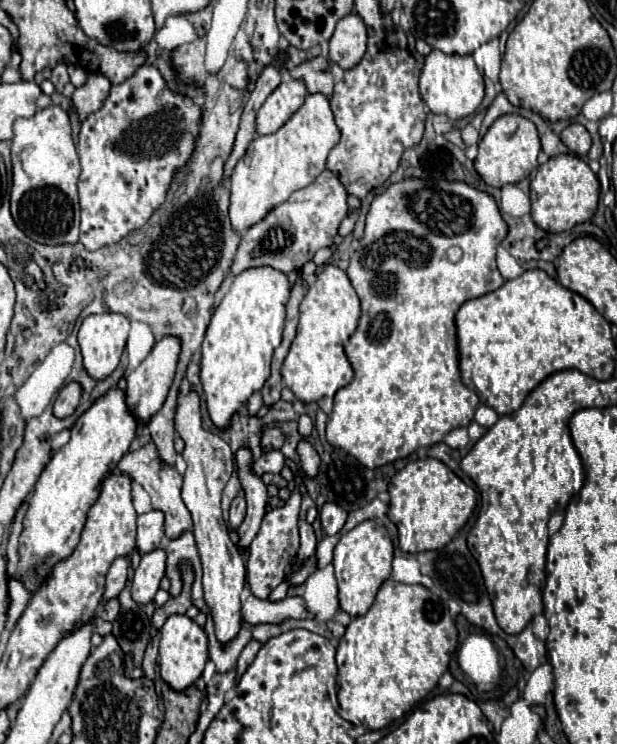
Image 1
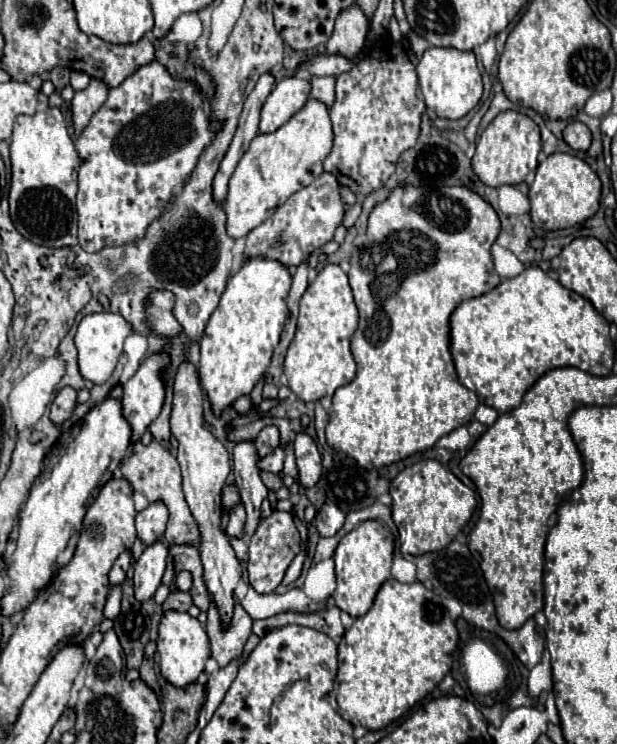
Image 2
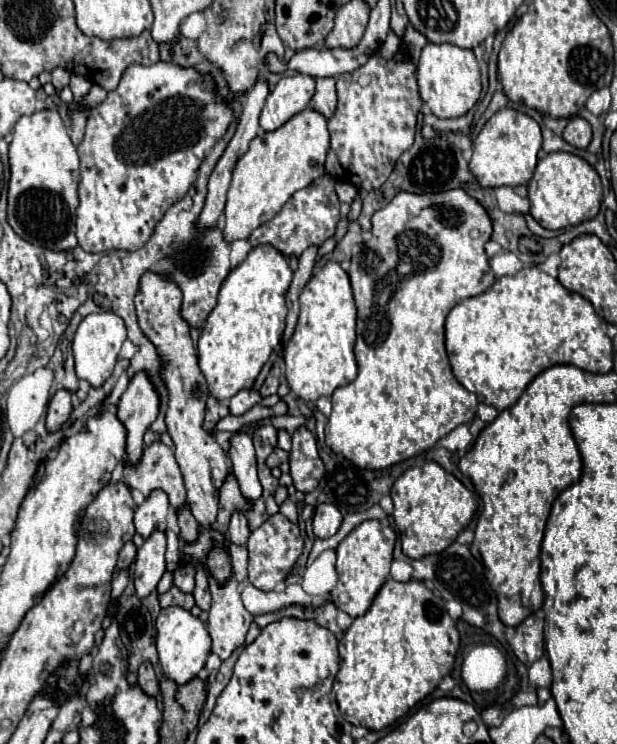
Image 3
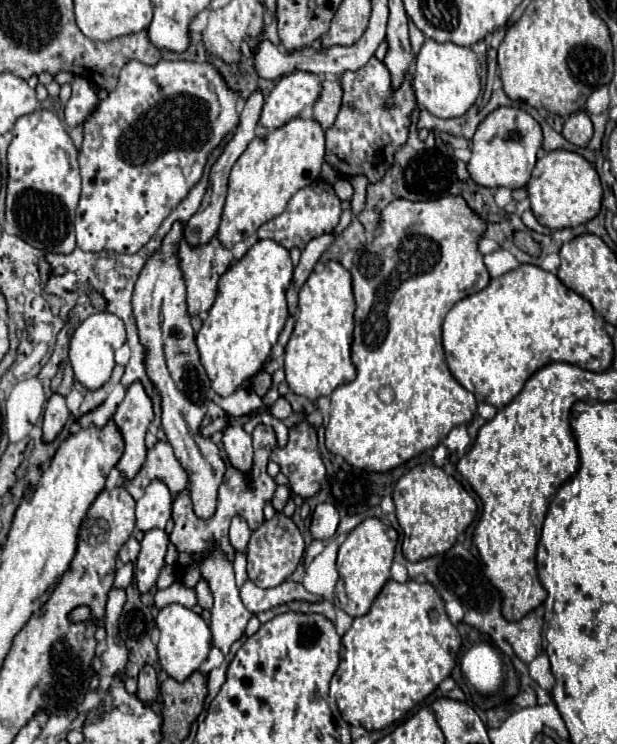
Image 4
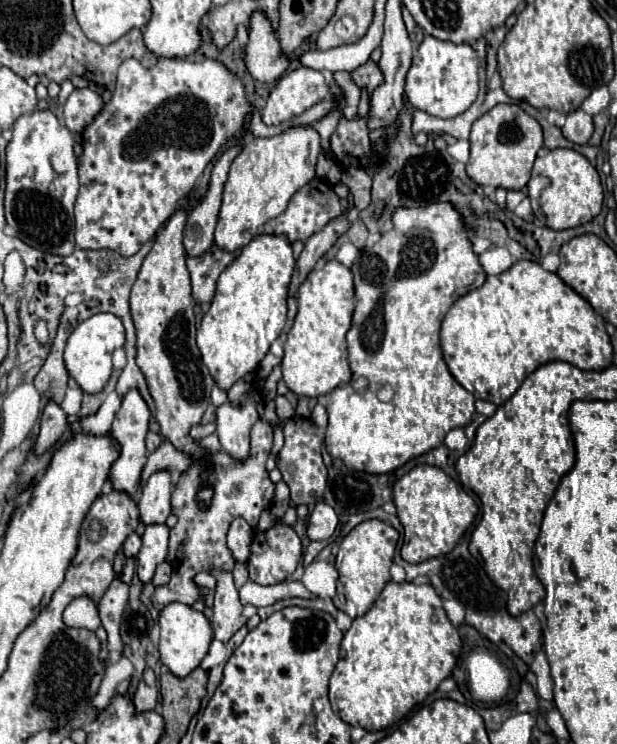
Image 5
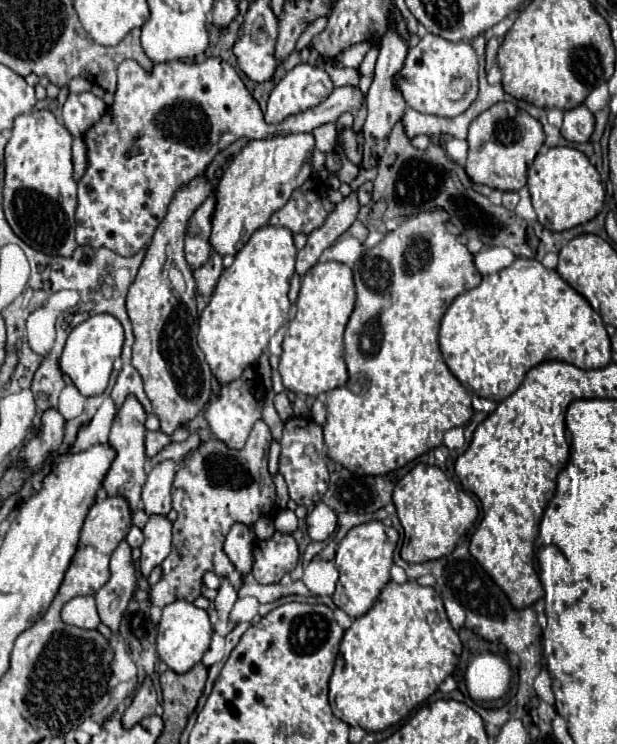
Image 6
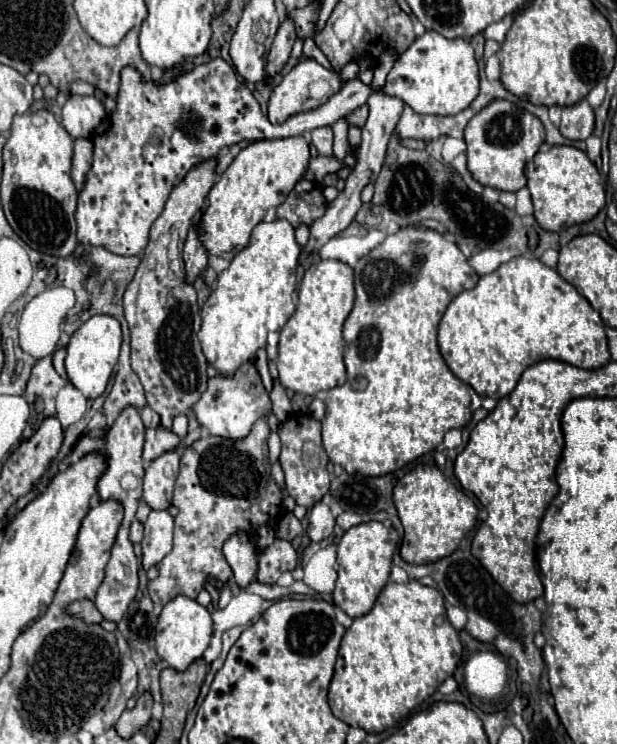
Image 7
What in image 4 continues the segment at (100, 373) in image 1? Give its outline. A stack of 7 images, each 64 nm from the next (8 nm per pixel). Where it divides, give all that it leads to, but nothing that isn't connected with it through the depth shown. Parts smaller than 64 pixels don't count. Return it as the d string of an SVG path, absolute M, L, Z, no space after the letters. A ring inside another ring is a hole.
M96 312L88 316L72 334L70 340L70 364L74 368L74 376L78 382L82 382L88 390L100 388L112 374L114 368L114 352L126 342L126 330L124 322L110 314L110 312Z

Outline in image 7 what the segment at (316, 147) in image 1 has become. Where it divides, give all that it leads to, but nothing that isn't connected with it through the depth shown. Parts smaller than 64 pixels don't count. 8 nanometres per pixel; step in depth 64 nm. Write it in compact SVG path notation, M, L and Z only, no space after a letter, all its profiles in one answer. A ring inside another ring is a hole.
M304 136L258 140L246 146L208 194L208 204L200 222L200 240L208 254L232 260L248 244L254 226L264 220L268 208L280 206L292 188L304 178L308 164L310 142Z

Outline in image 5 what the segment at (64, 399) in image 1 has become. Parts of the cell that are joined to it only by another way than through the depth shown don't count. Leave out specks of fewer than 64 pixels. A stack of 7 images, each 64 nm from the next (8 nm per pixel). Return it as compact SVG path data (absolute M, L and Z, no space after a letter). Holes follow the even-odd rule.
M50 400L46 404L46 408L44 408L44 414L42 414L40 434L38 434L38 440L36 440L36 452L42 454L50 446L54 446L56 440L64 434L66 428L68 428L66 412L62 410L60 404L56 404L54 400Z

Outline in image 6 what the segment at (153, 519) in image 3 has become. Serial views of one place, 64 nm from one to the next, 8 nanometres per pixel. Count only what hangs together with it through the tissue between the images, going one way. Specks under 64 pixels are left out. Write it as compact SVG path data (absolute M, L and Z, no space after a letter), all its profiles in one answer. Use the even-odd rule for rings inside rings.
M166 460L156 464L146 478L146 484L142 488L142 508L148 516L166 516L172 506L170 506L170 490L172 490L172 480L174 480L174 462Z

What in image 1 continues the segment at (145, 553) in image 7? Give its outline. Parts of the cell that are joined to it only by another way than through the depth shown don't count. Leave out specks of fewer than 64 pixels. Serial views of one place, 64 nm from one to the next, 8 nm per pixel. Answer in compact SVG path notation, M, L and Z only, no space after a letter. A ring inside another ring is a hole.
M162 548L142 556L132 582L132 598L136 600L136 604L148 604L154 600L160 588L160 580L164 578L164 562L166 552Z

